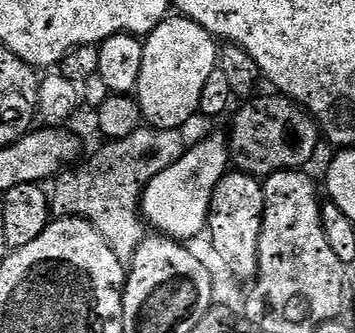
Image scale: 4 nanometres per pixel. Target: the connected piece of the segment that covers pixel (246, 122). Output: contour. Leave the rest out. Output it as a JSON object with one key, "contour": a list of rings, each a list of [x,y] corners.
{"contour":[[[273,95],[274,97],[258,97],[250,101],[234,117],[234,126],[230,129],[230,149],[228,145],[228,157],[235,170],[247,175],[253,175],[258,179],[265,179],[271,173],[279,173],[282,169],[297,170],[306,161],[305,133],[312,129],[311,120],[299,106],[295,105],[288,97]]]}

